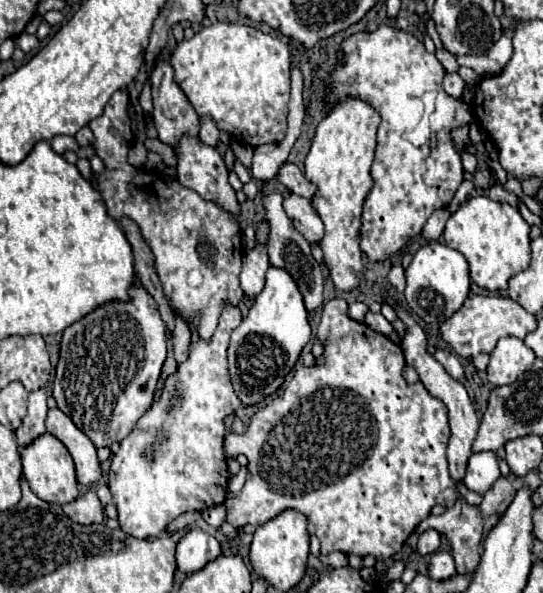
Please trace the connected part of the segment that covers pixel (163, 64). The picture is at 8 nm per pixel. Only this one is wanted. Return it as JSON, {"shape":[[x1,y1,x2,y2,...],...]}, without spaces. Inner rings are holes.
{"shape":[[160,57,154,69,150,71,150,83,152,83,152,97,154,97,154,125,158,129,158,139,170,147,178,147,182,135,198,137,200,131,200,117,194,111,194,107,188,103,186,95,174,81,174,69,168,63,166,57]]}

